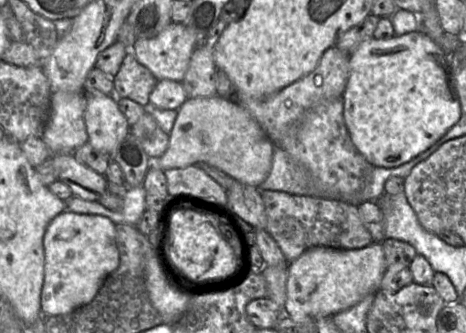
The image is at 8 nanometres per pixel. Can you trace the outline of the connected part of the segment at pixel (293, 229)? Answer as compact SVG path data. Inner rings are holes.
M261 191L267 216L266 230L272 235L288 264L316 246L360 249L374 242L359 216L358 205L327 198Z

